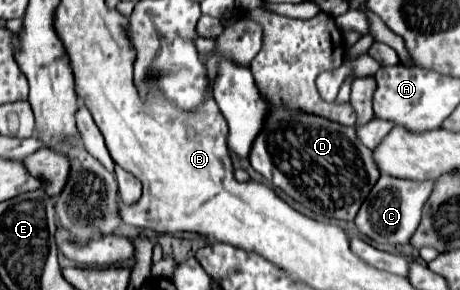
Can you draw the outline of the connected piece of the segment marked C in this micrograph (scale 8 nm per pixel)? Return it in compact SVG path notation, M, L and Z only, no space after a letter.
M383 173L379 177L379 181L375 183L375 187L371 189L369 197L363 201L363 205L355 217L357 229L377 243L389 243L389 245L409 243L411 235L415 233L415 229L421 223L421 211L433 191L433 183L435 181L397 179L397 177Z

